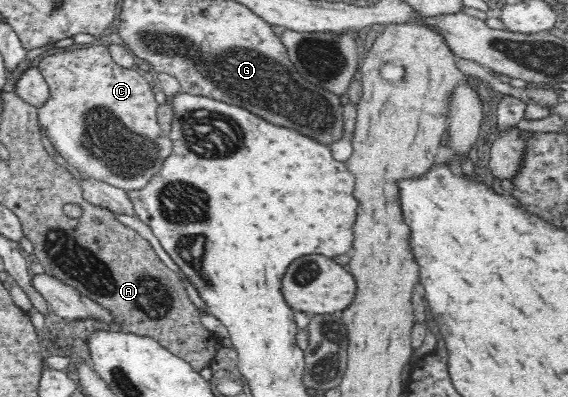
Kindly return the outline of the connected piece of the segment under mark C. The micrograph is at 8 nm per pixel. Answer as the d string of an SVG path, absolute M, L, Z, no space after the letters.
M102 45L48 56L37 68L51 91L48 102L38 108L38 124L58 155L73 165L81 178L98 179L125 191L145 187L173 152L168 134L158 124L158 102L145 76L136 67L120 66Z

